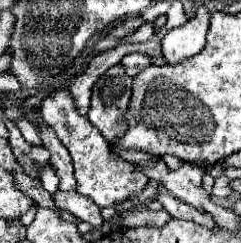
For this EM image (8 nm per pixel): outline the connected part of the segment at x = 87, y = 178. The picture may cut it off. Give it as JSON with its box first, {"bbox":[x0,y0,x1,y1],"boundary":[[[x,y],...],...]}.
{"bbox":[41,90,149,208],"boundary":[[[57,90],[51,96],[47,96],[43,100],[41,114],[43,114],[43,120],[55,130],[57,138],[63,142],[63,146],[71,154],[79,194],[89,196],[99,208],[105,208],[105,206],[121,204],[125,200],[133,200],[145,190],[145,186],[149,184],[149,178],[137,166],[121,160],[111,152],[109,142],[101,138],[99,130],[91,126],[91,122],[85,116],[77,114],[75,100],[67,90]]]}

